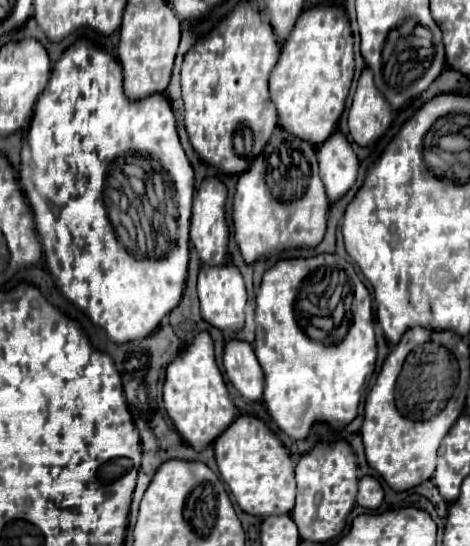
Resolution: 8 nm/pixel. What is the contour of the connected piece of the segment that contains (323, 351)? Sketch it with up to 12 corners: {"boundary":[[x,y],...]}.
{"boundary":[[336,255],[278,261],[256,295],[264,403],[294,441],[342,429],[376,367],[370,293],[352,325],[312,341],[294,299]]}

